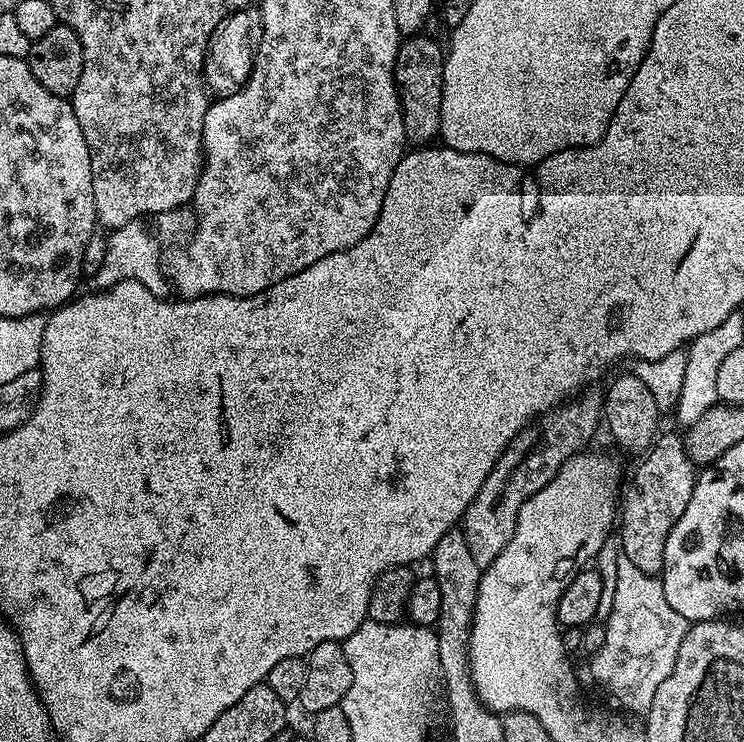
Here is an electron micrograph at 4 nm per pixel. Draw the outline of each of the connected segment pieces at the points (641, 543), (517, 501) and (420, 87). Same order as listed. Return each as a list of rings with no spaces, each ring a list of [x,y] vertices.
[[[665,431],[663,434],[657,435],[653,445],[647,452],[643,453],[640,465],[636,468],[636,473],[632,476],[632,481],[628,484],[628,489],[624,492],[624,505],[619,505],[618,508],[618,532],[620,528],[620,548],[624,551],[622,554],[624,560],[634,562],[634,566],[638,566],[638,570],[642,570],[647,576],[659,577],[664,570],[664,555],[666,554],[666,538],[670,538],[670,530],[678,522],[678,518],[682,518],[682,510],[686,510],[686,506],[690,503],[690,494],[694,494],[694,486],[696,485],[696,477],[698,475],[697,465],[693,464],[692,460],[686,454],[684,449],[683,435]]]
[[[490,470],[486,482],[482,482],[478,494],[474,494],[474,502],[470,502],[470,506],[462,517],[464,541],[466,546],[470,546],[470,555],[474,558],[474,562],[482,570],[492,564],[494,558],[498,558],[498,554],[502,554],[502,550],[506,550],[510,538],[514,538],[514,530],[518,522],[518,516],[514,516],[514,512],[520,512],[518,506],[524,505],[522,503],[524,490],[526,490],[526,494],[532,495],[532,490],[528,488],[528,478],[530,478],[530,482],[534,478],[534,488],[538,490],[542,490],[552,481],[550,474],[534,474],[534,476],[526,474],[526,484],[510,484],[514,474],[516,472]]]
[[[417,34],[401,39],[396,55],[396,93],[400,99],[404,138],[412,146],[428,146],[440,135],[440,98],[444,81],[444,58],[446,52],[428,34]]]

